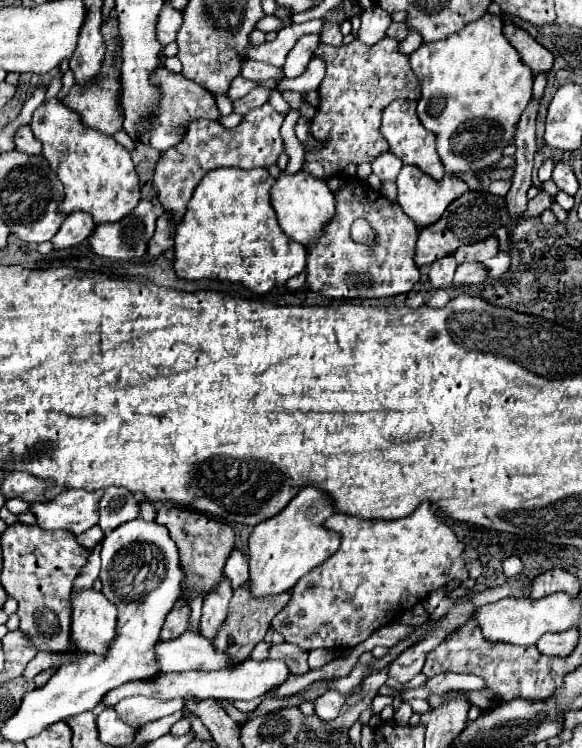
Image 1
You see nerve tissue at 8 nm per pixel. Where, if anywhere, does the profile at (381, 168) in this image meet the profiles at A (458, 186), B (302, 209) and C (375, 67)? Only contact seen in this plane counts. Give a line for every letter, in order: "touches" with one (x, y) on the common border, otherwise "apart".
A: touches (399, 172)
B: apart
C: touches (378, 155)

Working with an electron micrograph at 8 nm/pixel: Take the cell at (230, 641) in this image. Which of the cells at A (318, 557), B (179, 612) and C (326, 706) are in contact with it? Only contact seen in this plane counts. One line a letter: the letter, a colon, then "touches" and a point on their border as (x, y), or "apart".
A: touches (264, 595)
B: apart
C: apart

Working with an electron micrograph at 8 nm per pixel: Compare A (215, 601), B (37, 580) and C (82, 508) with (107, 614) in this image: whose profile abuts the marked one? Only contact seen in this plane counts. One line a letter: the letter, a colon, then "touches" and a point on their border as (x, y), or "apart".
A: apart
B: touches (70, 622)
C: apart

